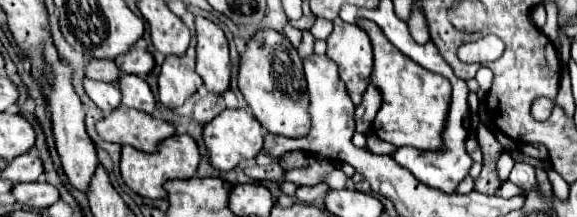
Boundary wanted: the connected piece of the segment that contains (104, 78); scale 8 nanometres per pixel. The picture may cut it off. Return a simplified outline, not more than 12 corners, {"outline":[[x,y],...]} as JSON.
{"outline":[[91,60],[87,78],[117,84],[121,72],[111,60]]}

